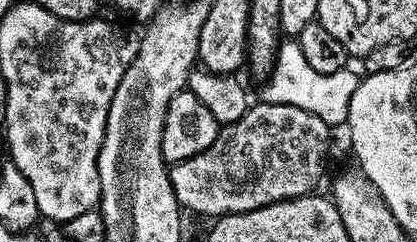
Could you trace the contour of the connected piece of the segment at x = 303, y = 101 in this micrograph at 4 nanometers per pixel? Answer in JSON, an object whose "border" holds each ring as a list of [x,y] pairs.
{"border":[[[286,39],[279,44],[278,62],[265,78],[266,86],[260,94],[261,100],[270,104],[292,104],[319,116],[330,127],[341,126],[348,115],[348,107],[352,103],[352,95],[360,80],[359,74],[354,74],[353,68],[347,67],[340,71],[332,71],[332,75],[320,75],[304,59],[304,51],[300,51],[297,40]]]}

